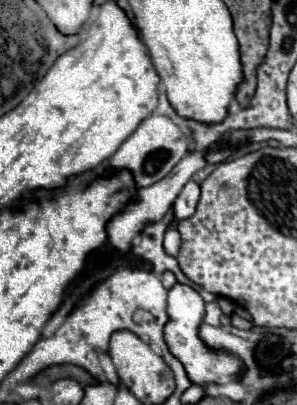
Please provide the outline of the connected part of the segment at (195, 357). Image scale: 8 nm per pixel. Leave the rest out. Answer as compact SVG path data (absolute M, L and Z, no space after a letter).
M175 284L169 290L167 296L167 314L169 314L169 324L165 326L165 342L169 346L169 350L173 352L173 356L177 356L181 360L181 364L187 370L187 376L191 378L193 384L227 384L239 378L241 374L241 362L225 352L213 352L209 348L205 348L205 344L201 344L199 336L197 336L197 328L203 320L205 314L205 302L199 296L197 290L193 290L187 284Z

